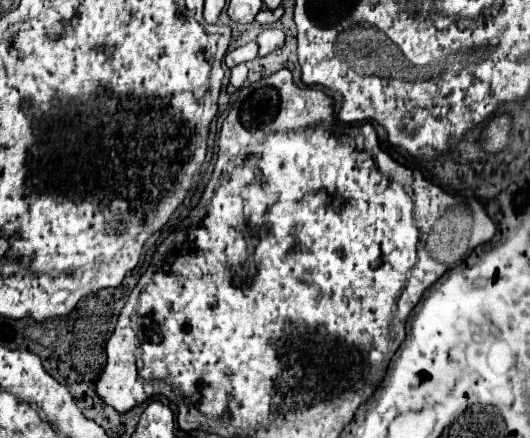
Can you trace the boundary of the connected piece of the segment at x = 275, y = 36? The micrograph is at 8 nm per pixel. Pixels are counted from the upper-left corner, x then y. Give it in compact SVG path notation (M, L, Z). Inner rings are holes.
M264 29L256 41L260 45L260 55L264 57L264 55L280 49L286 43L286 35L282 29Z

